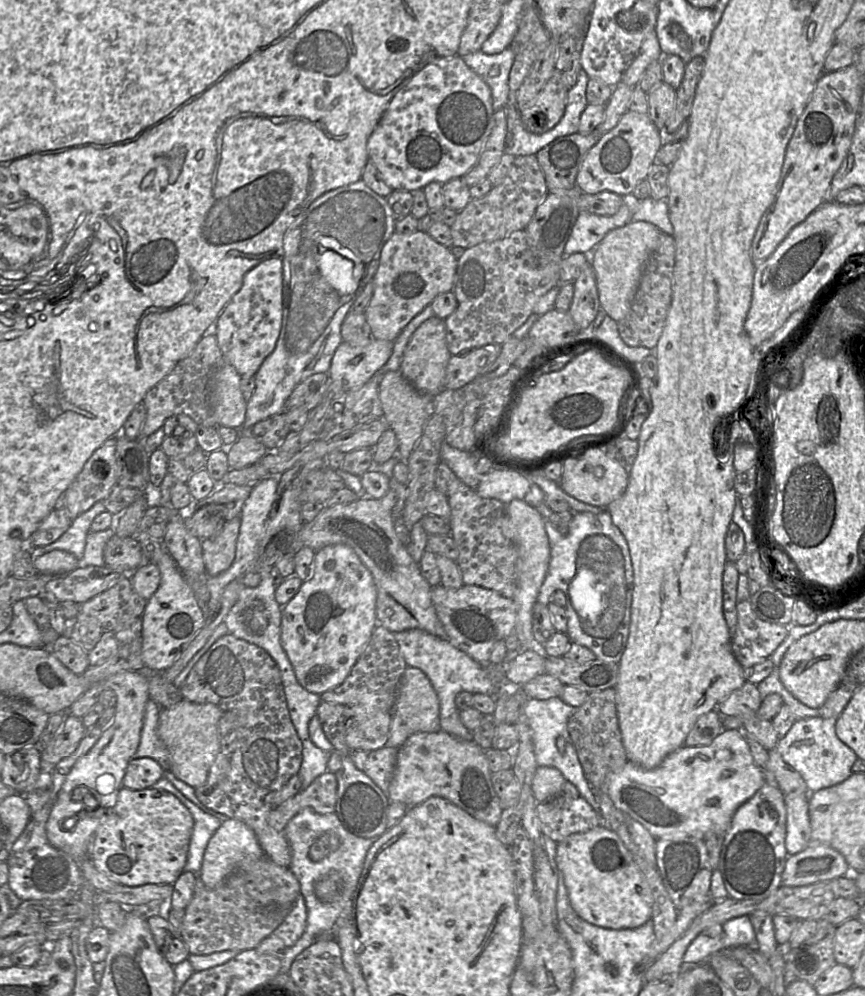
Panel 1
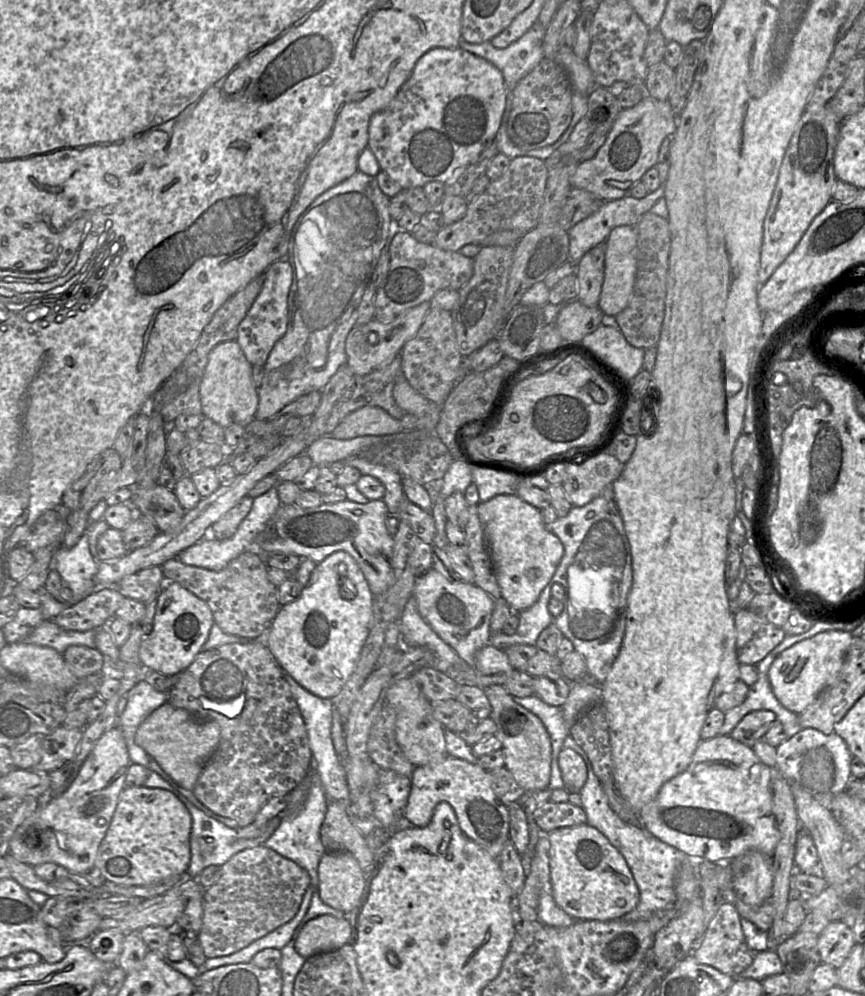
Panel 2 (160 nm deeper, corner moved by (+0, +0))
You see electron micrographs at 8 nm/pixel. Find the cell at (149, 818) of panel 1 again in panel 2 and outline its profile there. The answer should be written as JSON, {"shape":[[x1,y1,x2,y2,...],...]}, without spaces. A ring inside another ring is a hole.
{"shape":[[125,787,95,860,95,868,110,882,149,886,184,874,190,862,192,818,184,804,161,788]]}

